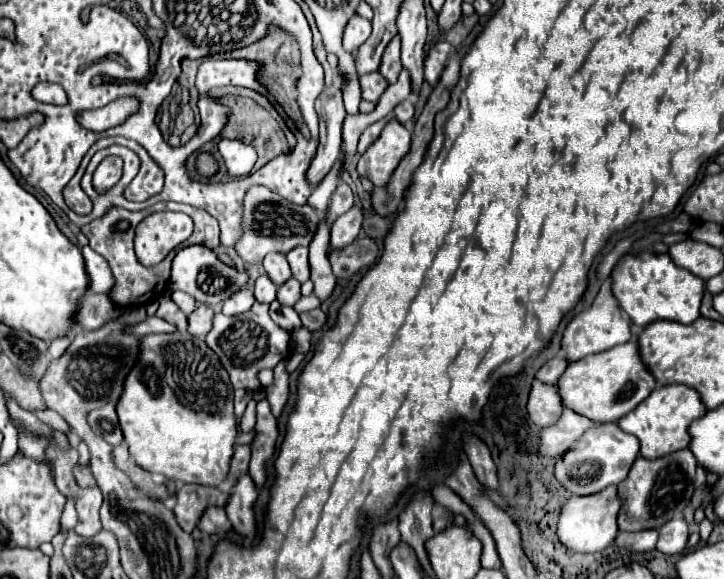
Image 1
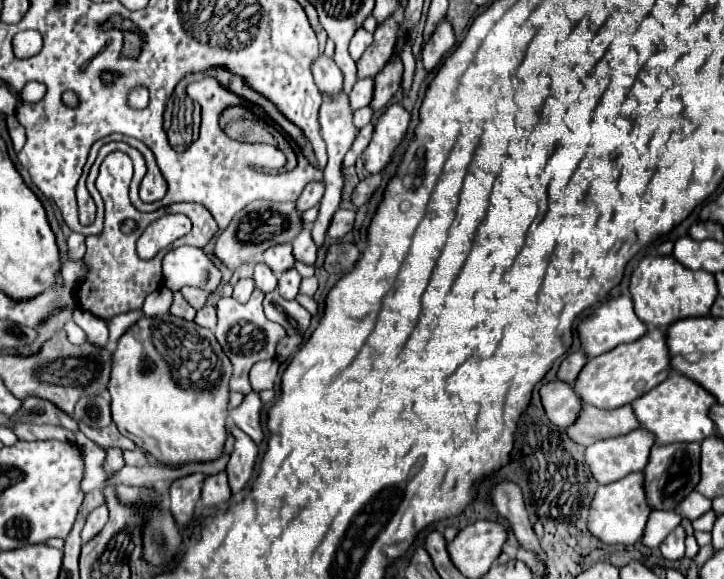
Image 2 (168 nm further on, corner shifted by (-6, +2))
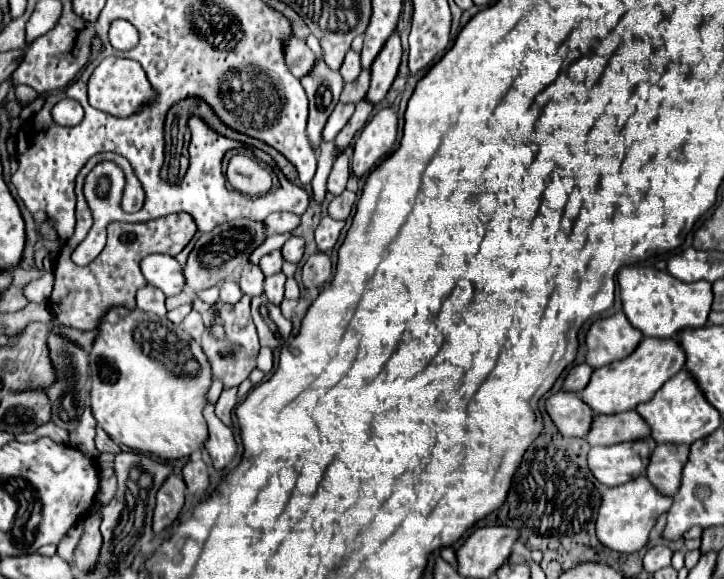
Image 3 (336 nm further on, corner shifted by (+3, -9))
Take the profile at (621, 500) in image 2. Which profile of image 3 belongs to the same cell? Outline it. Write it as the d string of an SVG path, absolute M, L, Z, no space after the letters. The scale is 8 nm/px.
M639 476L615 488L607 488L601 494L601 506L597 512L597 524L595 524L597 540L615 552L625 552L625 554L637 552L647 544L649 532L653 530L657 516L667 512L669 506L671 500L655 494L655 488L651 488L651 482L645 476Z

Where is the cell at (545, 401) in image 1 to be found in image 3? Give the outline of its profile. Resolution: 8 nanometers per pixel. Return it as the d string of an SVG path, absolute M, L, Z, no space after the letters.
M559 390L547 398L545 410L563 436L581 438L587 434L593 412L579 400L577 394Z

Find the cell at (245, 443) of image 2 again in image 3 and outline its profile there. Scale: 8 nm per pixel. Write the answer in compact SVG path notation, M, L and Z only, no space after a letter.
M207 404L205 408L205 420L209 426L209 440L205 444L207 452L213 458L213 466L215 470L223 472L227 466L233 464L235 454L237 454L237 442L235 436L231 432L231 428L227 428L213 412L213 406Z

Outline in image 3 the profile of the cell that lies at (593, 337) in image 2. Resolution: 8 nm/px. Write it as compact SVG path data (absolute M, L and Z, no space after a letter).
M617 312L609 318L599 318L589 326L585 336L585 362L591 368L599 368L609 362L627 358L637 348L641 338L643 334L629 324L623 312Z

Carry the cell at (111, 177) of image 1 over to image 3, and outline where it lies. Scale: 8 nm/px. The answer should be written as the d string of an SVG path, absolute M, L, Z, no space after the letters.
M169 214L165 218L149 220L149 222L111 222L107 226L107 244L103 252L87 266L77 266L71 260L73 248L65 246L59 252L55 266L55 286L49 298L49 308L55 318L71 328L93 330L101 324L101 318L117 306L135 310L135 292L147 286L145 276L141 274L141 258L155 252L179 254L195 236L197 226L189 214Z

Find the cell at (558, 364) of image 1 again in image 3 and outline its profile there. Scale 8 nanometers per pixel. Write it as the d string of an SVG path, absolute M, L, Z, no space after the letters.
M589 364L573 366L567 372L565 380L563 380L563 390L567 390L567 392L581 392L587 386L587 382L589 382L591 372L593 372L593 368Z

